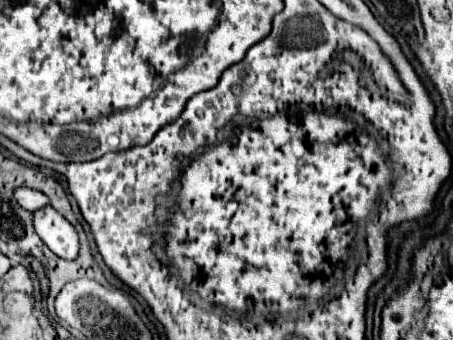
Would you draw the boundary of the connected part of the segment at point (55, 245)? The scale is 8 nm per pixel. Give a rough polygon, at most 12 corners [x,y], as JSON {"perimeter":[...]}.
{"perimeter":[[52,205],[32,213],[38,237],[58,257],[78,255],[78,233]]}

